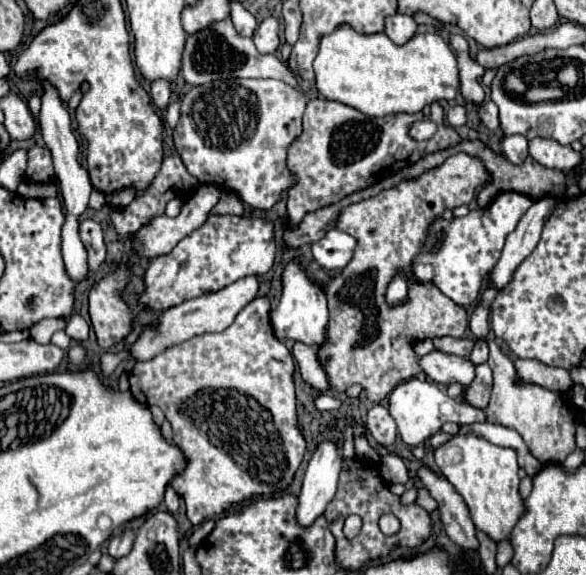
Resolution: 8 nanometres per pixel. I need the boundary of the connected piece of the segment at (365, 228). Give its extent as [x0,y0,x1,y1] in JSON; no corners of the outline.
[318,152,490,404]

